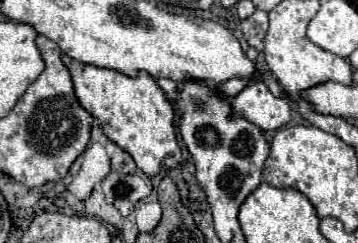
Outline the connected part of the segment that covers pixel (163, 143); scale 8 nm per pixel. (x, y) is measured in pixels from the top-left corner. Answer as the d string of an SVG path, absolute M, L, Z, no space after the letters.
M65 53L61 55L65 67L73 77L73 89L81 107L101 121L103 133L123 151L127 151L135 165L147 175L155 177L161 171L179 167L185 157L181 153L175 129L175 109L167 101L163 89L147 73L131 79L113 69L99 69L93 65L83 65Z

